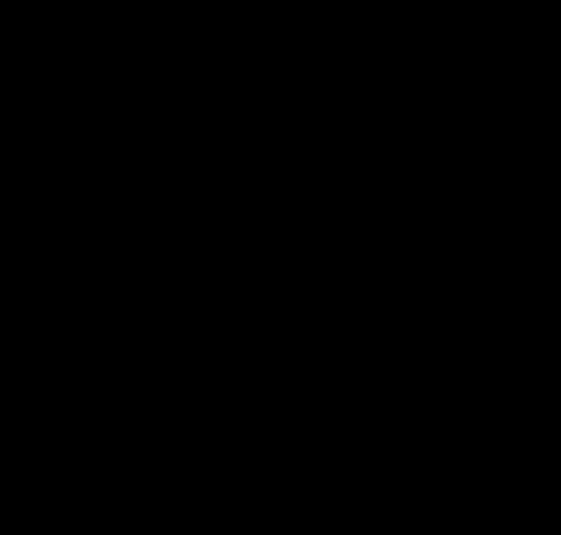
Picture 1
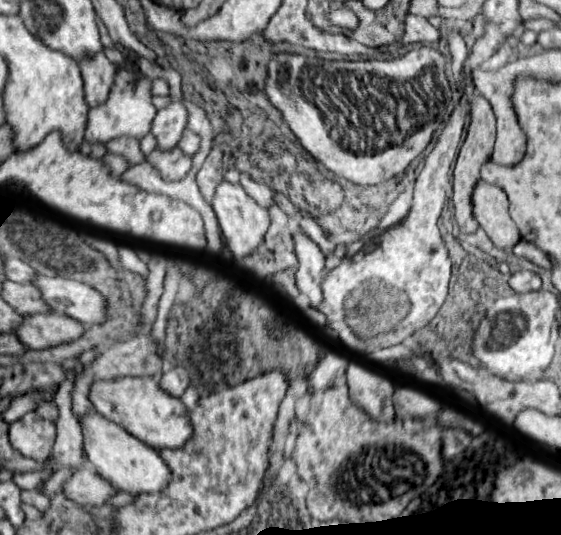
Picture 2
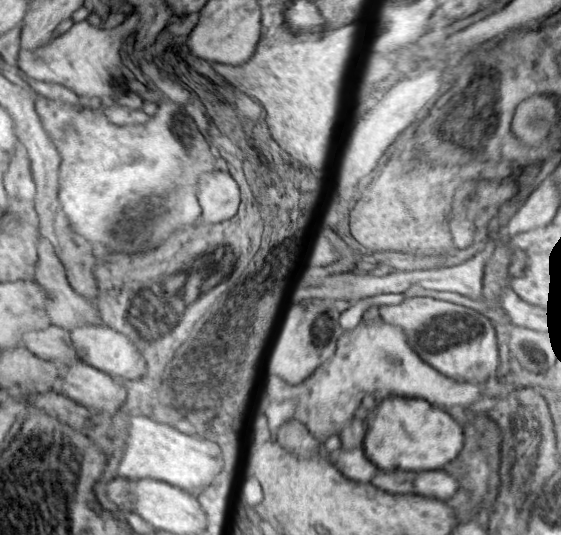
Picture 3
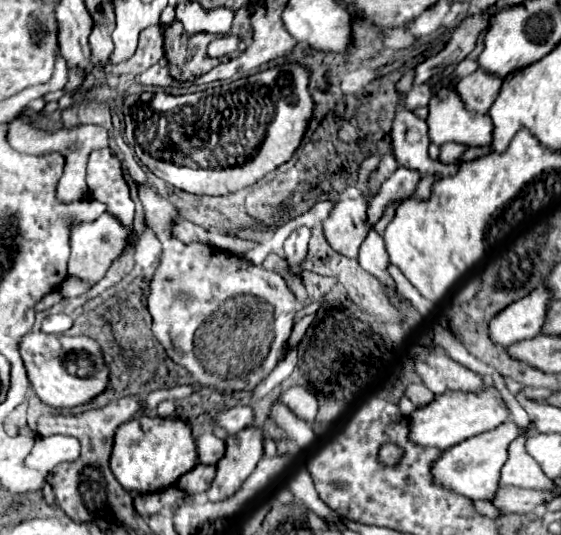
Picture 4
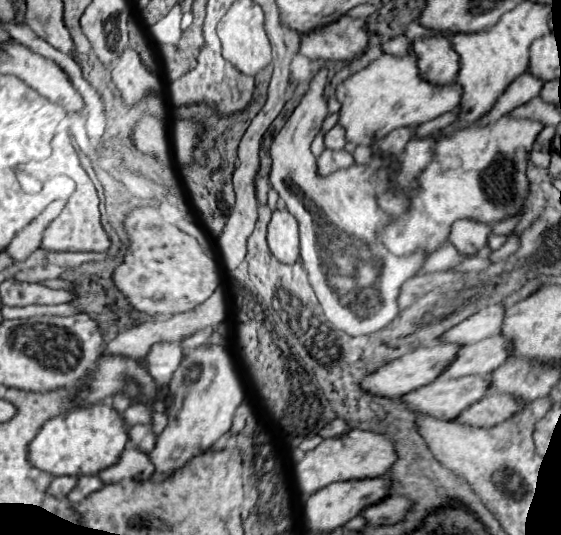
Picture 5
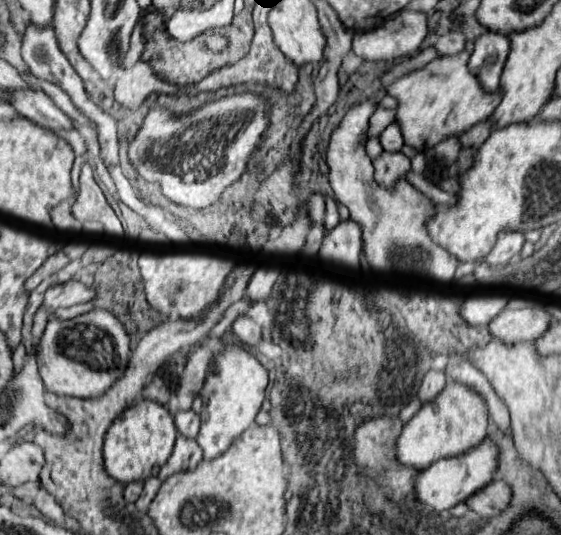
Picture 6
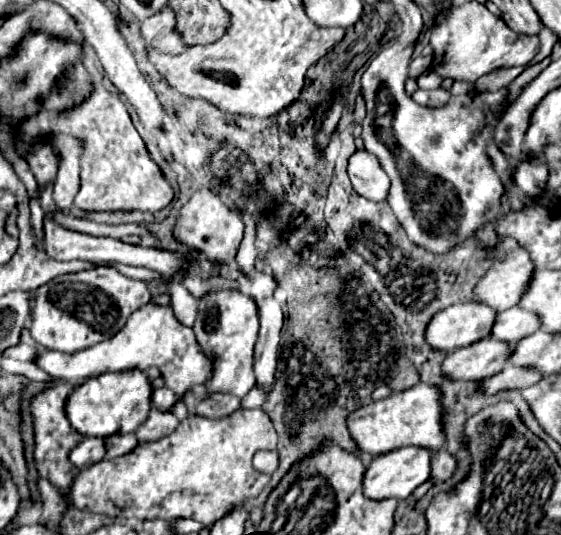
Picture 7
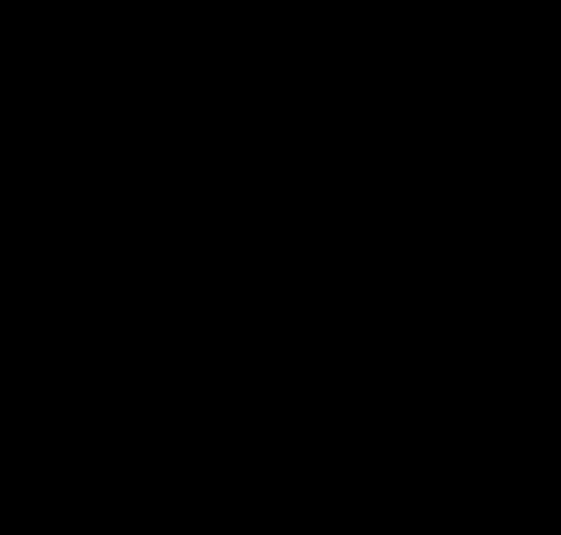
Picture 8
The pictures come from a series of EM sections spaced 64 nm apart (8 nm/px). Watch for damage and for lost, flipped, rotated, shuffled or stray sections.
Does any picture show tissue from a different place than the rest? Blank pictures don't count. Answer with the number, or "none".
none

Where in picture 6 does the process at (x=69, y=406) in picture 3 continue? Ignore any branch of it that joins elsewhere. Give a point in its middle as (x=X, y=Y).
(x=560, y=337)

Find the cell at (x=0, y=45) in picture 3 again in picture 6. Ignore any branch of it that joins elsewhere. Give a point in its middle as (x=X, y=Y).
(x=472, y=138)

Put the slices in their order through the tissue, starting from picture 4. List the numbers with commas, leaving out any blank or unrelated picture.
4, 2, 6, 5, 7, 3

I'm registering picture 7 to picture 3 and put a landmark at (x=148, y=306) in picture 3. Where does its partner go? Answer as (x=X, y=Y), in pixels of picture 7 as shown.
(x=419, y=281)

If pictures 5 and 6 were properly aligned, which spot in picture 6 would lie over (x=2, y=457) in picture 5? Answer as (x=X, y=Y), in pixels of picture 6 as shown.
(x=76, y=472)

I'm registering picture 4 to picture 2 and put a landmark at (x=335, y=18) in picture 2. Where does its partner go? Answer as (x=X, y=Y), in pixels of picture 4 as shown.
(x=226, y=48)

